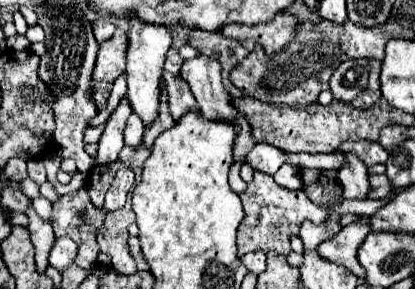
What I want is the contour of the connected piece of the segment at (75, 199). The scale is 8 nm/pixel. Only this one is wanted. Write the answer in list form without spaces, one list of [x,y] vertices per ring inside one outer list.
[[[78,189],[62,195],[52,203],[52,227],[56,237],[68,235],[78,245],[78,255],[74,259],[82,269],[92,269],[100,253],[96,243],[96,227],[102,225],[104,211],[88,201],[88,191]]]

